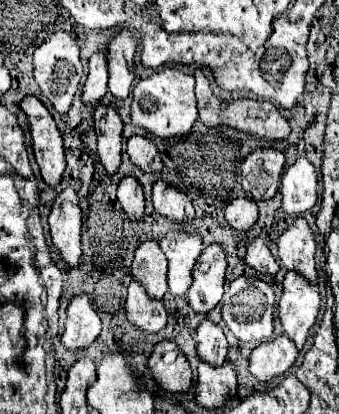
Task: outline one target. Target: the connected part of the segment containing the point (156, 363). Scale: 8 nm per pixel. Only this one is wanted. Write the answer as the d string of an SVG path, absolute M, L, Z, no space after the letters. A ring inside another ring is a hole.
M162 340L154 346L152 358L148 360L148 368L154 376L154 380L158 380L158 384L168 390L168 392L186 392L192 384L192 368L188 358L182 354L182 350L176 346L176 342L172 340ZM166 352L178 352L176 360L166 364L162 358Z

